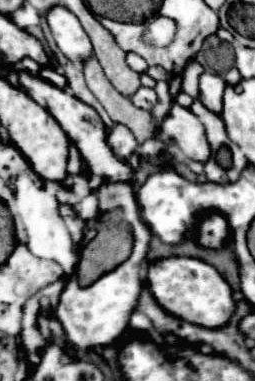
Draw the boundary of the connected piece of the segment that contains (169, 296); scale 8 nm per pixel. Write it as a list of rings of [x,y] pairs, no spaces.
[[[165,257],[151,261],[147,267],[147,287],[155,301],[171,315],[199,327],[221,329],[229,323],[235,301],[229,283],[217,273],[215,267],[193,257]]]

